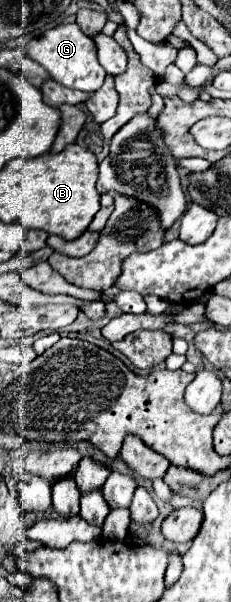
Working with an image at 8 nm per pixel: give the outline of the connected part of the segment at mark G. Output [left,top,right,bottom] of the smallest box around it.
[24,24,104,92]

